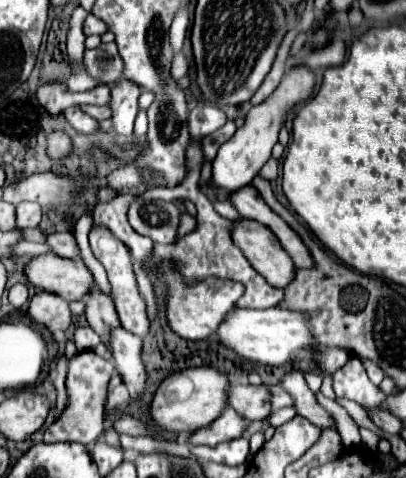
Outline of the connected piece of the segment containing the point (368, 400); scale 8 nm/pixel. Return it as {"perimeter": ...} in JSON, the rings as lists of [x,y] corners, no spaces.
{"perimeter":[[[354,356],[332,374],[332,380],[338,398],[348,398],[362,406],[382,406],[386,400],[386,394],[370,382],[362,362]]]}

